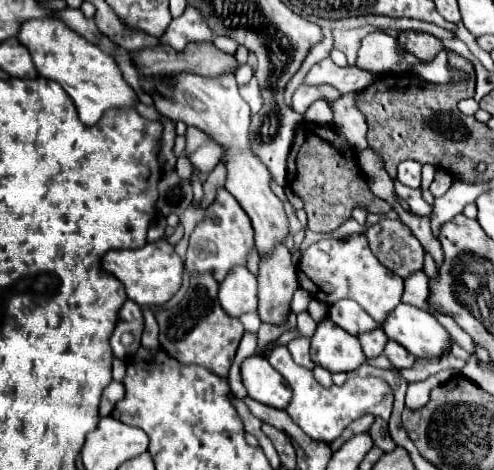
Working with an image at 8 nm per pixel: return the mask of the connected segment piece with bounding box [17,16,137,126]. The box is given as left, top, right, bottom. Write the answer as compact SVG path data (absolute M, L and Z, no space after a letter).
M45 16L23 22L17 32L17 40L27 46L39 76L59 82L71 96L83 124L97 124L105 110L127 108L137 102L137 94L123 80L115 60L107 56L99 46L87 42L77 32L71 32L71 28L67 28L67 24L63 24L59 18Z

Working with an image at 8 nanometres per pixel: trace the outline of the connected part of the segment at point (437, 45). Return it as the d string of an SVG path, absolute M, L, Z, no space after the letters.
M401 32L401 38L405 40L405 48L411 48L411 52L421 60L431 60L435 52L443 50L441 40L437 40L431 34L419 34L419 32Z

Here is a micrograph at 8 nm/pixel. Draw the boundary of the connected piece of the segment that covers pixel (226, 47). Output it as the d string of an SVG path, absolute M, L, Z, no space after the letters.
M218 36L214 40L214 44L223 52L234 54L239 46L237 41L229 38L228 36Z

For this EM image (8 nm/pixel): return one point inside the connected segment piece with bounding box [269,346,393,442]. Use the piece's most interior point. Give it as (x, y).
(323, 413)

